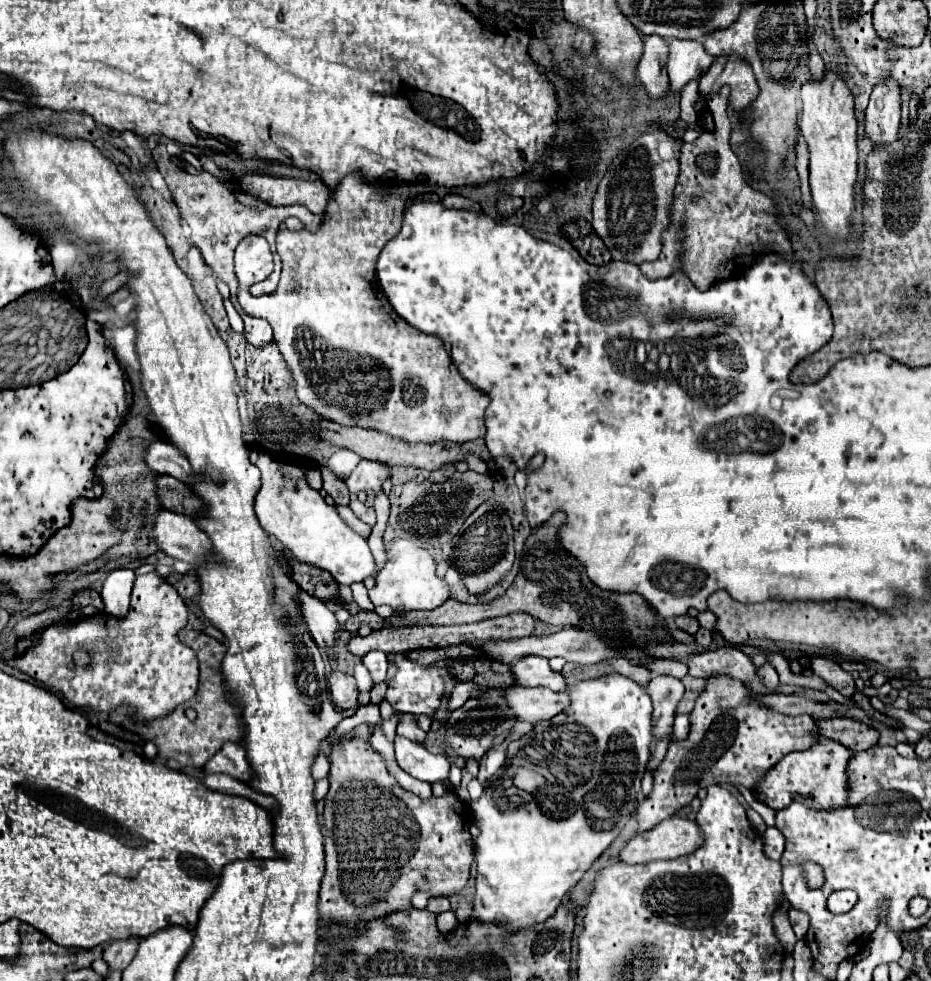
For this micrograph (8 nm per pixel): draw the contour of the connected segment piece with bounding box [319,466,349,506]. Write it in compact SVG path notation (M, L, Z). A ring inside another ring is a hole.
M319 466L319 470L323 479L323 490L325 490L329 496L333 496L333 500L335 500L337 506L349 506L349 490L347 490L345 482L339 480L339 478L335 478L335 476L327 470L326 466Z

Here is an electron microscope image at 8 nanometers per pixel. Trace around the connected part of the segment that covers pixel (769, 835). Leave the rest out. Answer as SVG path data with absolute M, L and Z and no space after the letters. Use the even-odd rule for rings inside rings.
M775 826L767 828L765 834L763 834L763 852L765 852L765 856L771 858L771 860L779 860L783 850L785 850L783 834Z

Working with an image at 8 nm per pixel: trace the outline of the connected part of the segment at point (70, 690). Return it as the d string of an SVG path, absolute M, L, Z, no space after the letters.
M157 572L137 576L133 594L131 594L131 612L123 620L103 614L97 618L81 620L71 628L53 626L53 622L63 618L69 610L71 610L71 602L63 602L57 608L51 608L47 612L41 612L41 614L35 614L35 616L29 616L29 618L23 618L17 622L15 632L19 636L29 636L41 624L49 624L41 632L39 644L33 650L27 650L25 656L15 660L15 666L21 672L29 674L37 682L51 684L53 688L59 690L59 694L63 694L71 704L75 704L79 708L89 706L99 712L113 712L121 704L127 704L137 712L137 718L145 718L145 720L161 718L161 716L173 712L175 706L179 706L195 696L197 678L199 678L197 656L189 646L185 646L177 638L179 630L183 630L187 624L187 606L185 606L183 598L175 592L175 588L171 584L167 584L167 580L163 576L159 576Z

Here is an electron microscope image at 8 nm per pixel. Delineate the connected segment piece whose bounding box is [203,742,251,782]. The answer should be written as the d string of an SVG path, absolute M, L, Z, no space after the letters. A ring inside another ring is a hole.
M225 742L223 748L203 766L205 774L223 772L229 774L241 782L247 782L247 776L251 776L251 768L247 768L247 752L243 746Z

